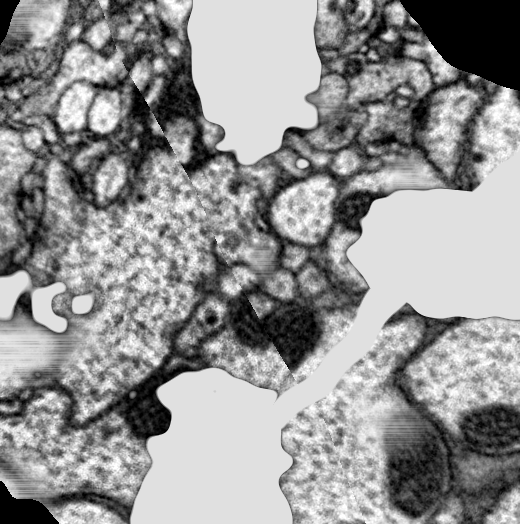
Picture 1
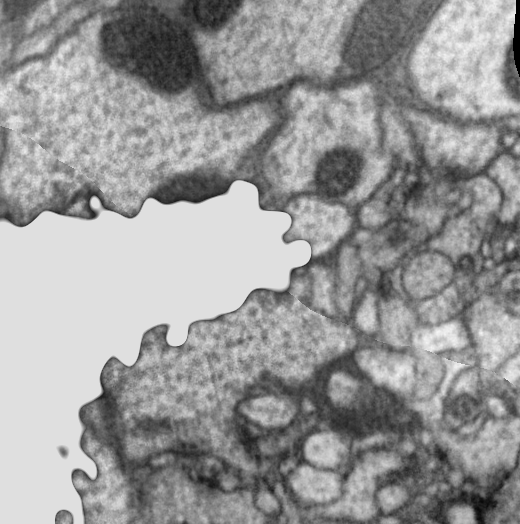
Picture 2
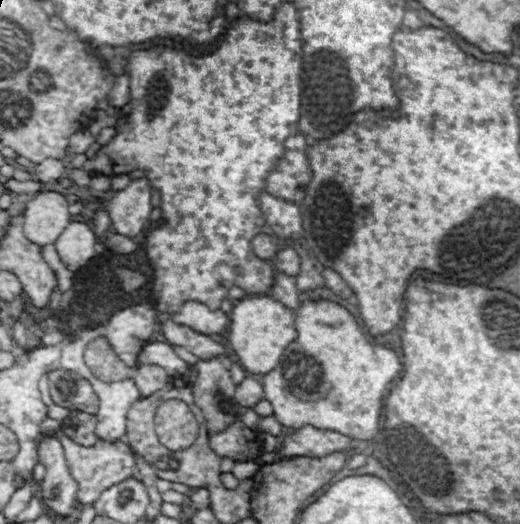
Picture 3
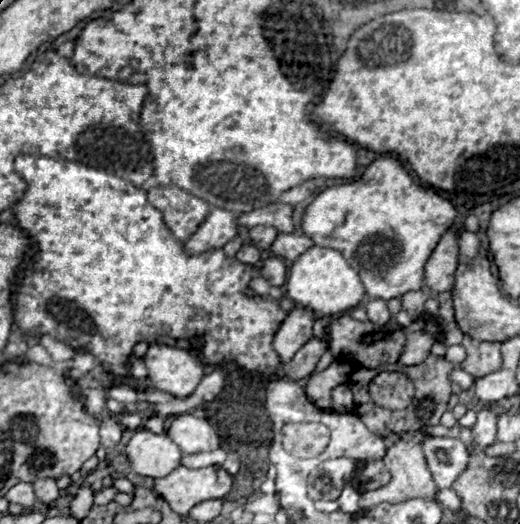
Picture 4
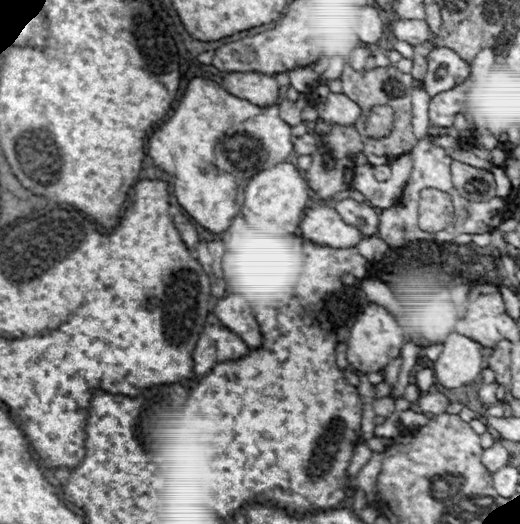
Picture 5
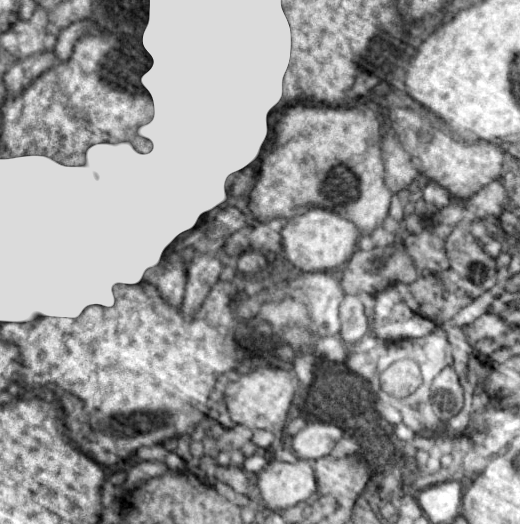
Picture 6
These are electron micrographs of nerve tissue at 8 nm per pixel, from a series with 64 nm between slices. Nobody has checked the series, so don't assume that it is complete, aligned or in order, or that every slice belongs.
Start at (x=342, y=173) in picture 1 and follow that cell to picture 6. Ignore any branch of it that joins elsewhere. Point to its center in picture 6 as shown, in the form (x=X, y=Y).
(x=382, y=239)

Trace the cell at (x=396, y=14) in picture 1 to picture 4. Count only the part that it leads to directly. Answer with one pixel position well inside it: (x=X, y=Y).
(x=484, y=432)

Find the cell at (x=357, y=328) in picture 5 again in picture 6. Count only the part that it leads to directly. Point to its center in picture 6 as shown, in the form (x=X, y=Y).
(x=260, y=400)

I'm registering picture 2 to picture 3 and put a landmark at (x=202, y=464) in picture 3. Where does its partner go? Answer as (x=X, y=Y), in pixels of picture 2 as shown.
(x=454, y=235)

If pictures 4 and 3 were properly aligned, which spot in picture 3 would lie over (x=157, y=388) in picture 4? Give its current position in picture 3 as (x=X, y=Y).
(x=110, y=200)

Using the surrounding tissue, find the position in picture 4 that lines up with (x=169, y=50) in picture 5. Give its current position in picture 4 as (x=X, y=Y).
(x=477, y=185)

